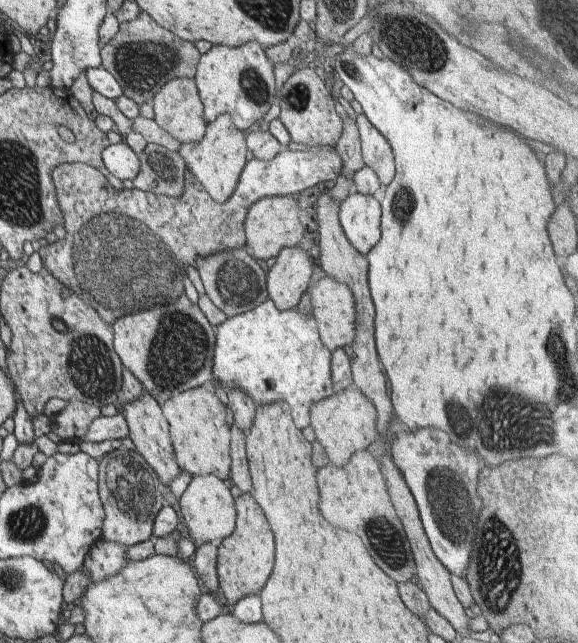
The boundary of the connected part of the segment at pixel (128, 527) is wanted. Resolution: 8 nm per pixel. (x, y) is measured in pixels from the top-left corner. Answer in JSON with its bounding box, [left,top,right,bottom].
[99,448,166,547]

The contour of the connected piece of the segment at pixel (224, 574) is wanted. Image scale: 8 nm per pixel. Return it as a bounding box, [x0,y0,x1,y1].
[217,493,274,609]

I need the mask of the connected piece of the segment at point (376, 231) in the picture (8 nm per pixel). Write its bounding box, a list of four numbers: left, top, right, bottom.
[338,193,382,256]

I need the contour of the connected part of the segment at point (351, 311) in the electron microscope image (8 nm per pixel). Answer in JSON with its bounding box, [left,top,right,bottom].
[308,273,356,351]

